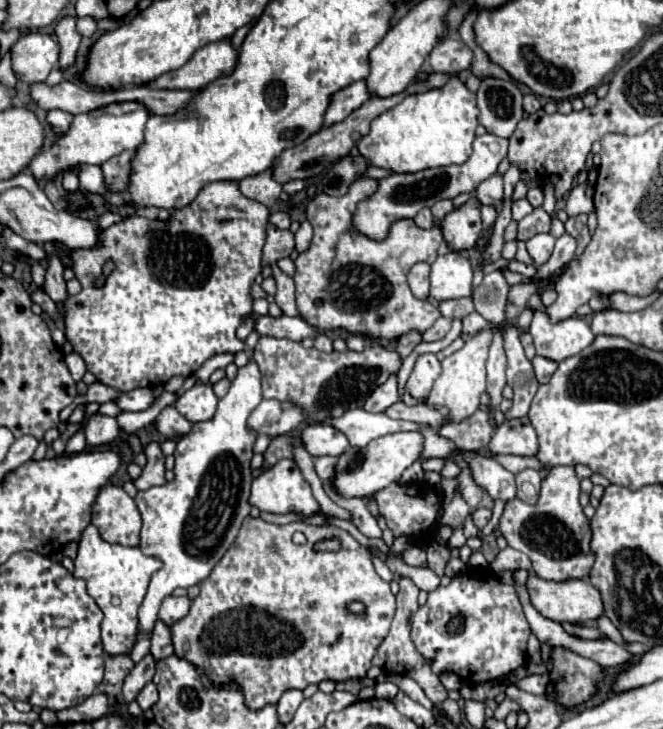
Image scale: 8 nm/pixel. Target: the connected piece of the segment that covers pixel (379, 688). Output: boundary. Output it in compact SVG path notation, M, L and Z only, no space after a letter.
M383 682L383 684L377 684L377 686L375 686L375 696L377 696L377 698L393 700L397 692L399 692L399 688L397 688L393 682Z

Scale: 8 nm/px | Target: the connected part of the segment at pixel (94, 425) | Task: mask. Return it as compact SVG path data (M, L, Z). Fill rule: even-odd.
M93 414L85 426L85 438L89 446L109 444L117 438L117 432L119 432L117 420L111 416L101 416L101 414Z

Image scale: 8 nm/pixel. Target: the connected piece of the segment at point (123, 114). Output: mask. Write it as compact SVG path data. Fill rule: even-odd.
M123 102L123 104L109 104L105 108L77 114L67 130L65 136L59 136L57 142L49 150L41 150L27 166L27 170L33 174L33 178L39 180L55 180L59 174L71 172L79 174L81 166L101 166L109 158L125 152L135 150L143 142L143 130L149 114L147 110L137 102Z

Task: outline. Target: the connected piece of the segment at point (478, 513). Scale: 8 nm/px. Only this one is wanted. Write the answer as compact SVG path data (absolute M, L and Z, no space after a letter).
M477 508L477 510L473 510L473 522L475 522L475 526L479 530L485 528L485 524L489 522L489 518L491 518L491 510L489 508Z

